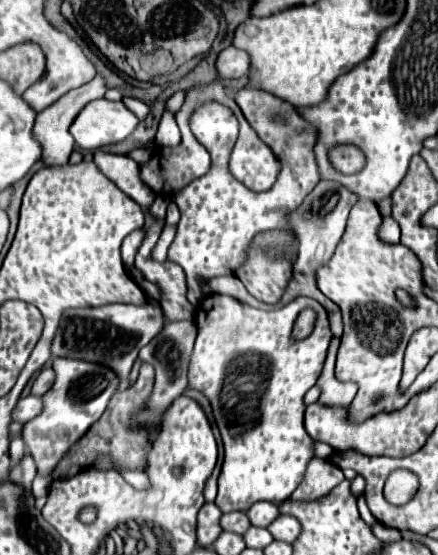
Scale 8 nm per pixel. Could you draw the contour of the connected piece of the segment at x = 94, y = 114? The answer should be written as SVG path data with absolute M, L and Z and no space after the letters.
M99 98L91 100L77 114L69 132L79 148L99 150L107 144L125 140L137 124L137 116L123 102L109 102Z

